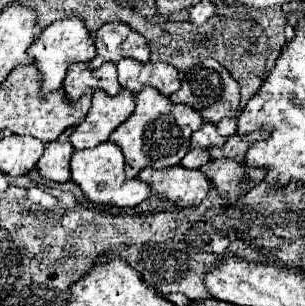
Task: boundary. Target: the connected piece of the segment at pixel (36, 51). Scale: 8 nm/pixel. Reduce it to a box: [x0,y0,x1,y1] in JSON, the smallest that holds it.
[28,16,96,92]

